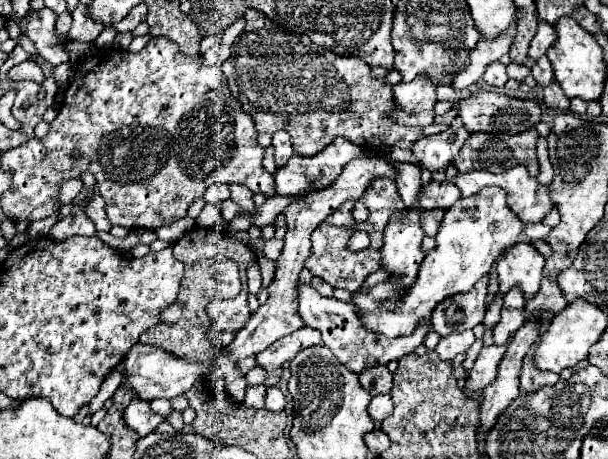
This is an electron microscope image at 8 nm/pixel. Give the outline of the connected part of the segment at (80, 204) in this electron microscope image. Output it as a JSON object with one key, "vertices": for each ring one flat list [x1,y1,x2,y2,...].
{"vertices":[[81,188,81,192,77,194,77,198,73,200,73,210,69,216,61,218,51,230,49,230,49,238,57,238,57,242,61,242,63,238,69,236,95,236,97,230,93,226,93,222,89,220,89,216,85,214,85,206,87,202,93,198,93,190,89,188]]}

